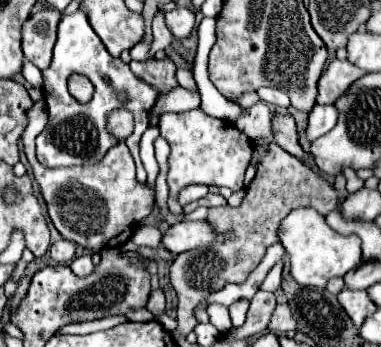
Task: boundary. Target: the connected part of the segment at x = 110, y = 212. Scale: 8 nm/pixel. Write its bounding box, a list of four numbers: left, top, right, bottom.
[22,100,154,250]

